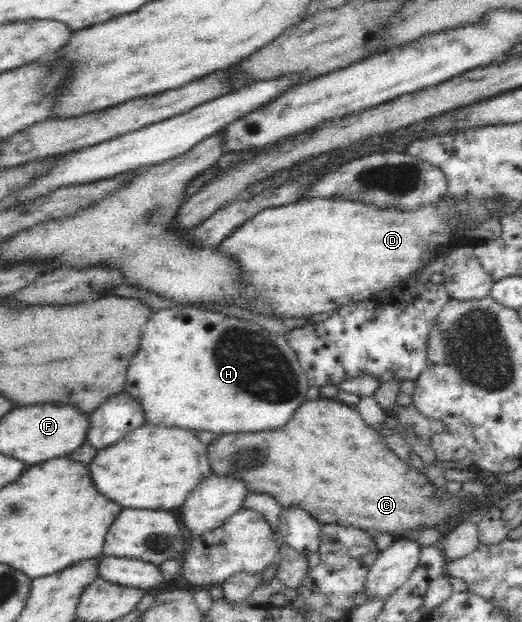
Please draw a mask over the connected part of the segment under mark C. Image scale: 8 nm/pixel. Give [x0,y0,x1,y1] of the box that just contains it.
[205,398,481,538]

